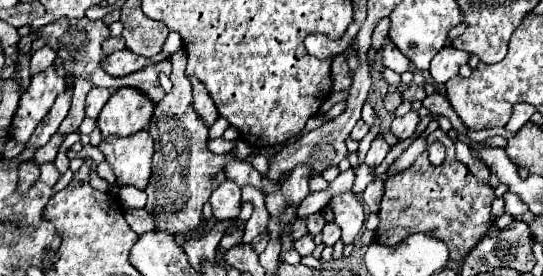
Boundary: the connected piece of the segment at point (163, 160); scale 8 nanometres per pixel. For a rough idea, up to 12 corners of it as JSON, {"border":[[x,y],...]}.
{"border":[[171,56],[173,90],[155,104],[145,210],[155,232],[185,236],[227,180],[233,152],[207,126]]}

